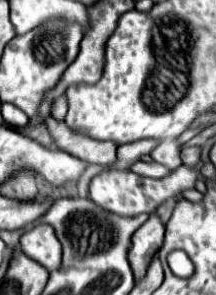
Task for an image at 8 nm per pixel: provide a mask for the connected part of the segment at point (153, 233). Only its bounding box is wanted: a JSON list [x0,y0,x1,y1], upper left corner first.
[129,213,165,279]

